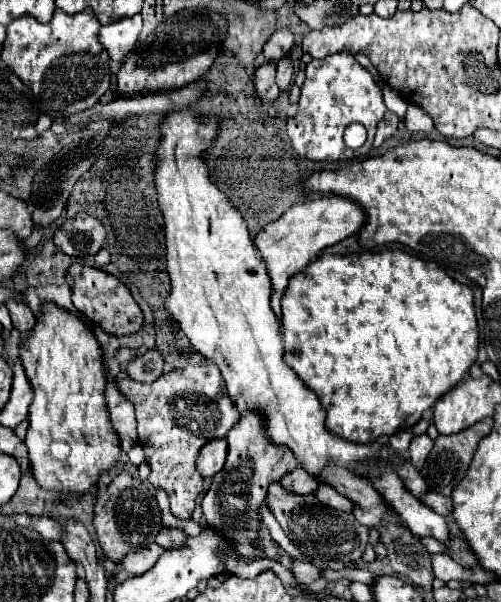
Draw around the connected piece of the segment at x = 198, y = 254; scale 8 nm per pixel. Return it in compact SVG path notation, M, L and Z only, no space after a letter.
M175 109L167 111L163 123L161 123L161 137L157 145L157 165L155 165L155 189L157 189L157 203L165 219L165 241L167 241L167 271L171 277L171 291L165 301L165 309L169 311L171 319L179 325L179 329L185 333L193 349L213 361L223 375L223 381L227 385L227 395L231 397L235 409L239 413L259 413L263 419L263 429L267 441L275 445L289 447L295 453L295 459L307 473L311 473L315 479L321 477L325 465L327 467L343 467L359 477L369 477L371 469L375 467L389 467L393 469L405 489L415 497L423 499L427 495L427 485L419 471L399 457L395 451L391 451L387 445L371 443L371 445L355 445L351 441L345 441L325 429L325 409L321 407L321 401L317 395L303 385L303 381L297 377L297 373L283 361L283 339L281 339L281 321L271 309L271 281L265 269L265 263L249 235L249 229L245 225L245 219L235 205L223 197L223 193L213 183L207 161L203 161L203 153L215 145L215 133L217 133L219 119L211 115L195 117L189 109Z

